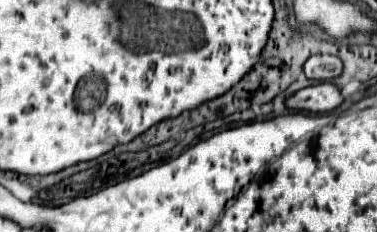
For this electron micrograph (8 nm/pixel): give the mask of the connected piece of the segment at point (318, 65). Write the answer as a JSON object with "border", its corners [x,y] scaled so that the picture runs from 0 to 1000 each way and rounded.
{"border":[[[841,233],[809,267],[809,328],[841,353],[873,353],[910,310],[910,267],[878,233]]]}

